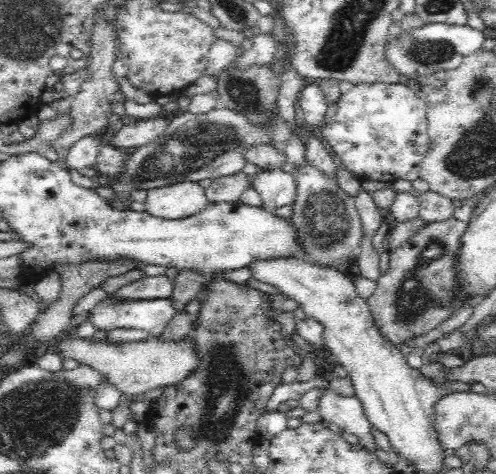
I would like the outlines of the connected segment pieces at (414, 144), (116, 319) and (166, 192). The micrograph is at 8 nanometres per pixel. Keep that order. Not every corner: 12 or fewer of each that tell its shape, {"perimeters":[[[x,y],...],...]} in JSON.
{"perimeters":[[[358,84],[317,130],[360,183],[416,181],[431,142],[408,85]],[[109,299],[90,310],[100,332],[134,328],[153,338],[175,315],[169,299]],[[182,182],[148,191],[145,212],[176,221],[208,204],[204,188]]]}

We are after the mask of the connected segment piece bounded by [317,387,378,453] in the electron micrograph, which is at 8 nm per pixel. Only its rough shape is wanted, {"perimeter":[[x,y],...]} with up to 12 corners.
{"perimeter":[[322,388],[322,422],[358,438],[366,452],[378,444],[356,396]]}

